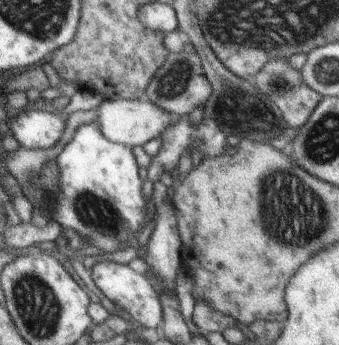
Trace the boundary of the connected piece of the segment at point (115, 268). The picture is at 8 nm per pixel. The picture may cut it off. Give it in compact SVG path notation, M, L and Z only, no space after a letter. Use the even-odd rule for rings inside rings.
M111 260L96 262L91 268L92 281L101 291L101 294L108 298L113 305L119 306L143 327L155 329L162 324L161 308L159 306L158 294L155 286L149 278L133 271L127 264L120 264Z

